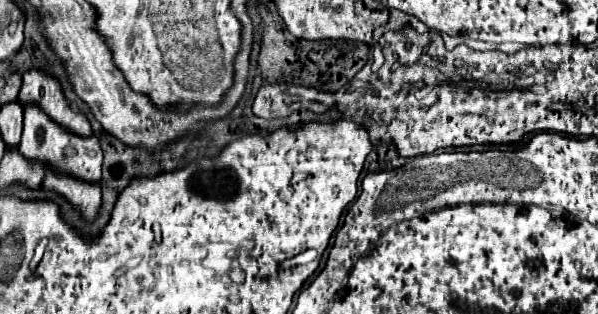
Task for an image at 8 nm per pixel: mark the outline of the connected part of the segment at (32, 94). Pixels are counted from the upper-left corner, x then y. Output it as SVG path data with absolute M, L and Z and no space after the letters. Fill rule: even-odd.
M29 71L27 75L23 75L23 85L17 99L23 109L29 103L35 103L47 117L51 117L51 121L55 121L69 133L77 137L91 137L89 121L85 119L85 115L71 111L67 99L63 99L61 85L55 77L43 75L39 71Z

